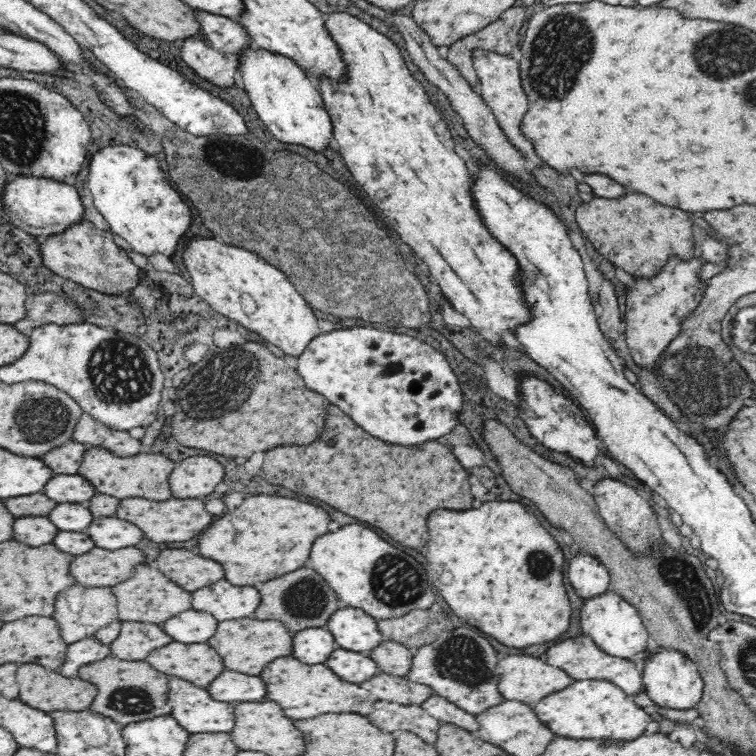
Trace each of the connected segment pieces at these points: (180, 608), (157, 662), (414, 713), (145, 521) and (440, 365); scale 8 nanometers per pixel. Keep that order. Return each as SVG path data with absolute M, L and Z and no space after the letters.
M150 566L136 568L134 576L122 584L111 587L115 600L118 600L118 618L120 620L132 620L132 622L150 622L150 624L162 624L164 620L186 612L192 608L192 596L190 592L182 590L178 584L168 580L160 570Z
M172 642L146 658L156 670L184 678L206 688L216 676L224 672L222 658L208 644L180 644Z
M390 701L376 702L374 712L368 716L372 724L376 724L384 732L396 732L396 730L410 730L416 732L422 740L428 740L428 744L436 742L436 732L440 728L440 722L432 718L426 709L420 706L402 706Z
M128 498L128 500L120 502L116 516L136 524L140 530L144 530L146 538L150 538L154 542L186 542L214 522L214 516L204 510L204 502L190 500L190 498L188 500L172 498L166 502L154 502L154 500L146 500L146 498Z
M356 326L316 335L297 359L296 371L310 390L324 395L328 403L338 406L358 426L384 442L416 446L436 441L440 436L450 433L459 421L457 414L462 410L465 383L461 383L454 375L445 355L426 340L368 326Z

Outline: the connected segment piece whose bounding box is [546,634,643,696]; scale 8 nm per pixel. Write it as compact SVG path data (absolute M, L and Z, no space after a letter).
M582 634L576 638L568 638L552 648L548 648L546 662L552 666L558 666L558 668L564 668L568 675L576 681L588 679L612 681L630 696L636 696L643 691L643 676L640 673L639 664L628 659L608 655L588 635Z

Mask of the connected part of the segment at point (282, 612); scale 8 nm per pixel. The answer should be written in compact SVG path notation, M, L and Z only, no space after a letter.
M300 568L276 580L268 580L260 586L262 602L256 610L258 620L280 620L288 630L324 627L328 618L342 608L336 592L326 584L326 580L314 568Z

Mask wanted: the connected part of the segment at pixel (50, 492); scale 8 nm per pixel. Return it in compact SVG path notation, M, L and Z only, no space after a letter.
M54 476L44 490L46 496L50 496L56 502L84 502L90 500L96 490L92 484L82 476Z

